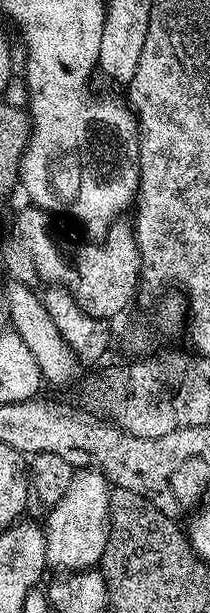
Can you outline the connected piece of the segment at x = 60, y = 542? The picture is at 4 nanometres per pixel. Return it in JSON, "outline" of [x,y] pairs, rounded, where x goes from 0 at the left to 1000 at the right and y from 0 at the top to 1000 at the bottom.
{"outline":[[[467,767],[362,768],[348,786],[290,819],[238,830],[214,853],[214,884],[224,886],[224,918],[262,930],[433,930],[490,912],[519,843],[529,840],[533,791]]]}

